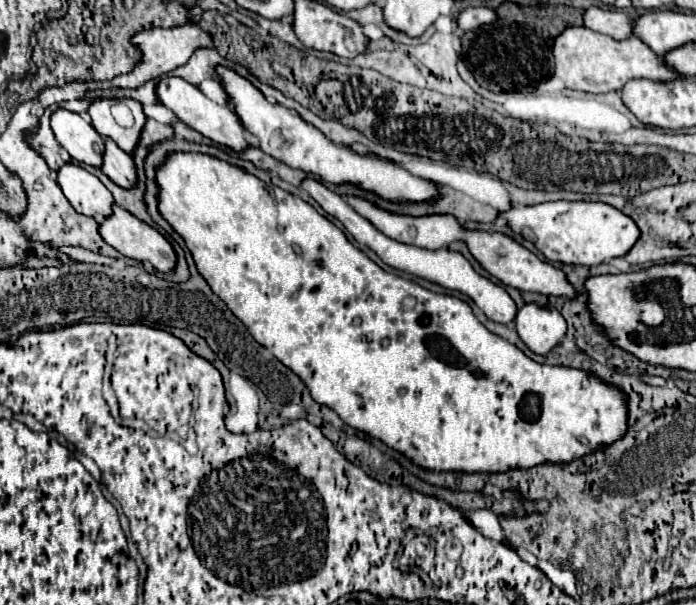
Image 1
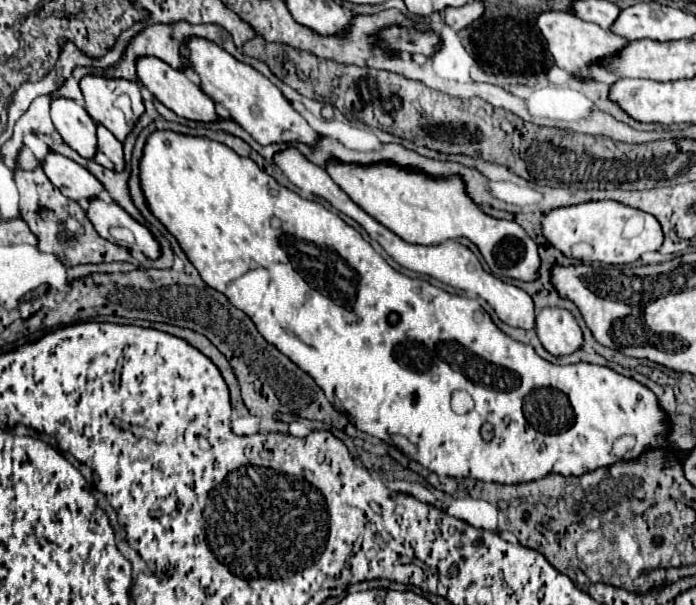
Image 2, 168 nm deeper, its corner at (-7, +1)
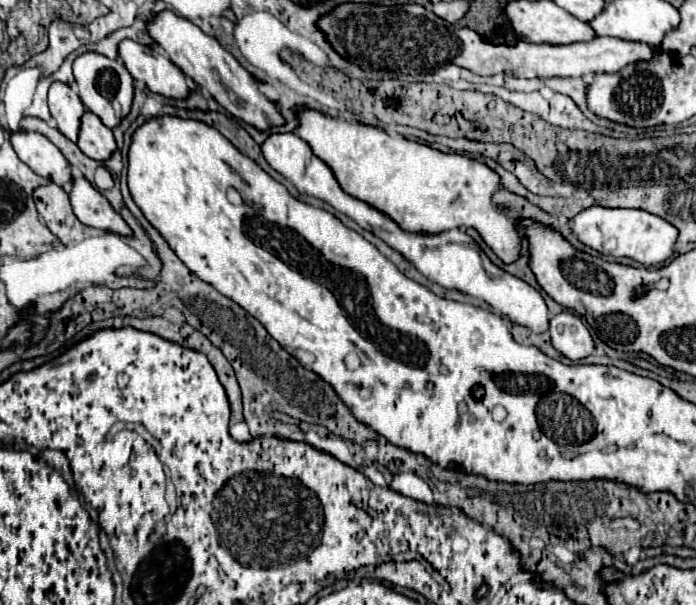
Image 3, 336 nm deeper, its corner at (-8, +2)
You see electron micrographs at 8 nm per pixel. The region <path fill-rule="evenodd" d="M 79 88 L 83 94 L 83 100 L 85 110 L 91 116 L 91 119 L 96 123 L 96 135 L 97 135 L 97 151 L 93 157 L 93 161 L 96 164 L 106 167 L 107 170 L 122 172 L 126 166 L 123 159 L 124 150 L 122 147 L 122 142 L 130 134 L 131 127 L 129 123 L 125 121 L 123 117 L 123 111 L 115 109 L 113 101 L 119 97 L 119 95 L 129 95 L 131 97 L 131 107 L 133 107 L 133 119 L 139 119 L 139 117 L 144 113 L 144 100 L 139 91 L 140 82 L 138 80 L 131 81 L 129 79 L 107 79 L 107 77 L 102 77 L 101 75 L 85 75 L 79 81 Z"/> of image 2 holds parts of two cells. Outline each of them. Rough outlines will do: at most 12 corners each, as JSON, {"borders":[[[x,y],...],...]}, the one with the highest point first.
{"borders":[[[85,75],[85,110],[119,141],[131,127],[113,101],[131,97],[133,119],[144,113],[140,82]],[[96,123],[96,164],[122,172],[122,141]]]}

